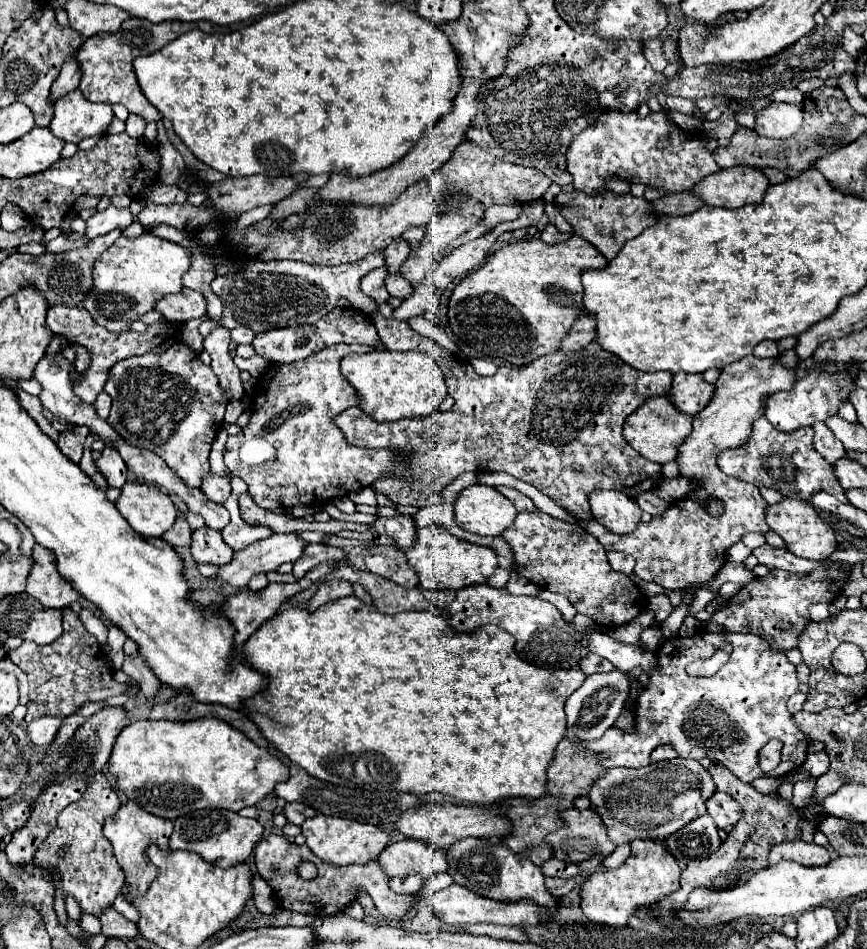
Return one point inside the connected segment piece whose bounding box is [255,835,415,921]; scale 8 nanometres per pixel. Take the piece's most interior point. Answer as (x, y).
(335, 888)

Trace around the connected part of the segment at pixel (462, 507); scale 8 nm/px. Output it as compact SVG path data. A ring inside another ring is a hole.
M475 483L455 501L455 521L477 535L501 535L517 517L515 505L495 487Z

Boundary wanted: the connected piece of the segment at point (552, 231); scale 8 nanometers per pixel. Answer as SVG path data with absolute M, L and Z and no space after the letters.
M549 223L549 225L541 231L541 235L539 235L539 237L541 237L545 243L549 243L549 245L553 243L553 245L555 245L555 243L561 243L561 241L569 239L569 237L571 237L571 233L561 233L561 231L557 231L557 227L555 227L555 225L551 225L551 223Z

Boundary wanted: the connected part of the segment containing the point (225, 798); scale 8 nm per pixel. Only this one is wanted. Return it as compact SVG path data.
M203 717L203 721L133 721L127 725L115 741L111 753L111 775L117 779L119 789L127 799L137 801L143 809L165 819L177 819L183 813L197 809L231 809L241 811L243 807L257 805L269 793L273 793L279 781L289 779L289 767L281 763L267 749L257 747L245 733L237 731L225 721Z

